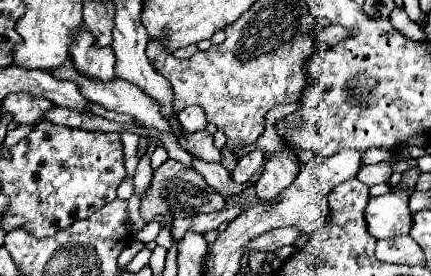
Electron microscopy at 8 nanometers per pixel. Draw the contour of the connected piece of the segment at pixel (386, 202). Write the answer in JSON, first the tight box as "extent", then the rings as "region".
{"extent":[365,188,411,238],"region":[[[409,188],[403,192],[387,192],[383,196],[371,196],[365,208],[367,232],[381,238],[391,238],[399,234],[409,234],[411,230],[411,212],[407,208],[407,200],[411,196]]]}

